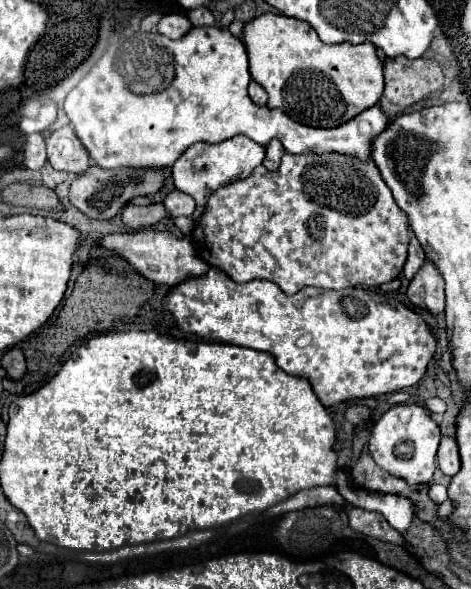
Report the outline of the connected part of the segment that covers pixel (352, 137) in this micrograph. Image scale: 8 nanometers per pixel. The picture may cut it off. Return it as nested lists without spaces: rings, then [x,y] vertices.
[[[203,26],[203,28],[191,28],[183,38],[169,40],[159,34],[151,36],[153,48],[161,52],[157,56],[157,72],[153,76],[121,76],[117,68],[121,68],[121,44],[127,40],[119,40],[117,44],[111,44],[101,60],[91,68],[91,72],[67,94],[65,98],[65,114],[71,120],[71,126],[75,128],[77,138],[83,142],[83,146],[89,152],[89,158],[95,166],[101,166],[105,170],[117,170],[117,168],[155,168],[155,170],[167,170],[173,166],[173,162],[195,142],[221,142],[227,138],[233,138],[237,134],[249,136],[257,144],[265,146],[269,140],[277,138],[285,146],[289,154],[345,154],[359,158],[363,162],[371,160],[373,152],[373,140],[385,130],[389,124],[379,106],[373,106],[365,112],[361,112],[357,118],[333,128],[311,128],[297,124],[285,112],[281,110],[269,110],[269,108],[257,108],[249,94],[247,86],[251,82],[249,74],[249,62],[247,62],[247,50],[241,38],[235,38],[229,30],[219,26]]]

